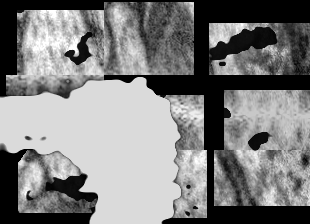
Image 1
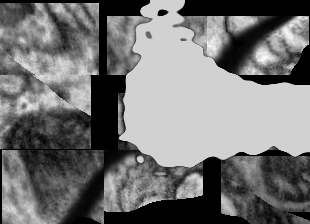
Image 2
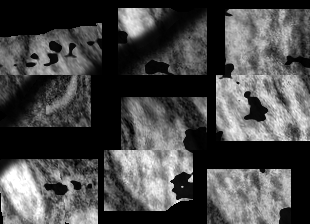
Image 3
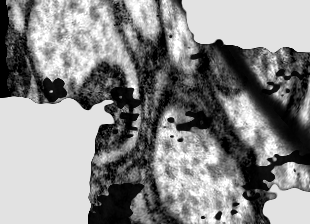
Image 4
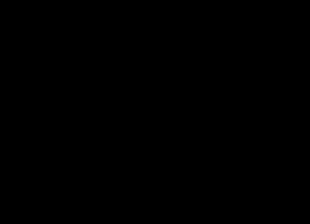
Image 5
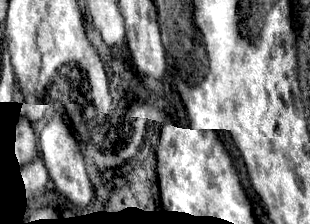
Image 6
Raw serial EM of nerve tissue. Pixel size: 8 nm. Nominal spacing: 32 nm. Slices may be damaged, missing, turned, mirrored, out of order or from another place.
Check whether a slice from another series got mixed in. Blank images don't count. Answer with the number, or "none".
2

